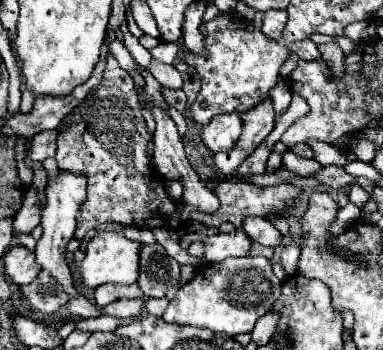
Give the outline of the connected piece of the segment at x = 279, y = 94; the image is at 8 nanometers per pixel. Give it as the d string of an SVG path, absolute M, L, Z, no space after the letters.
M279 77L277 87L273 87L271 99L273 99L273 103L275 103L277 115L281 115L281 113L289 107L289 103L291 103L291 91L289 91L289 83L287 83L285 77Z

